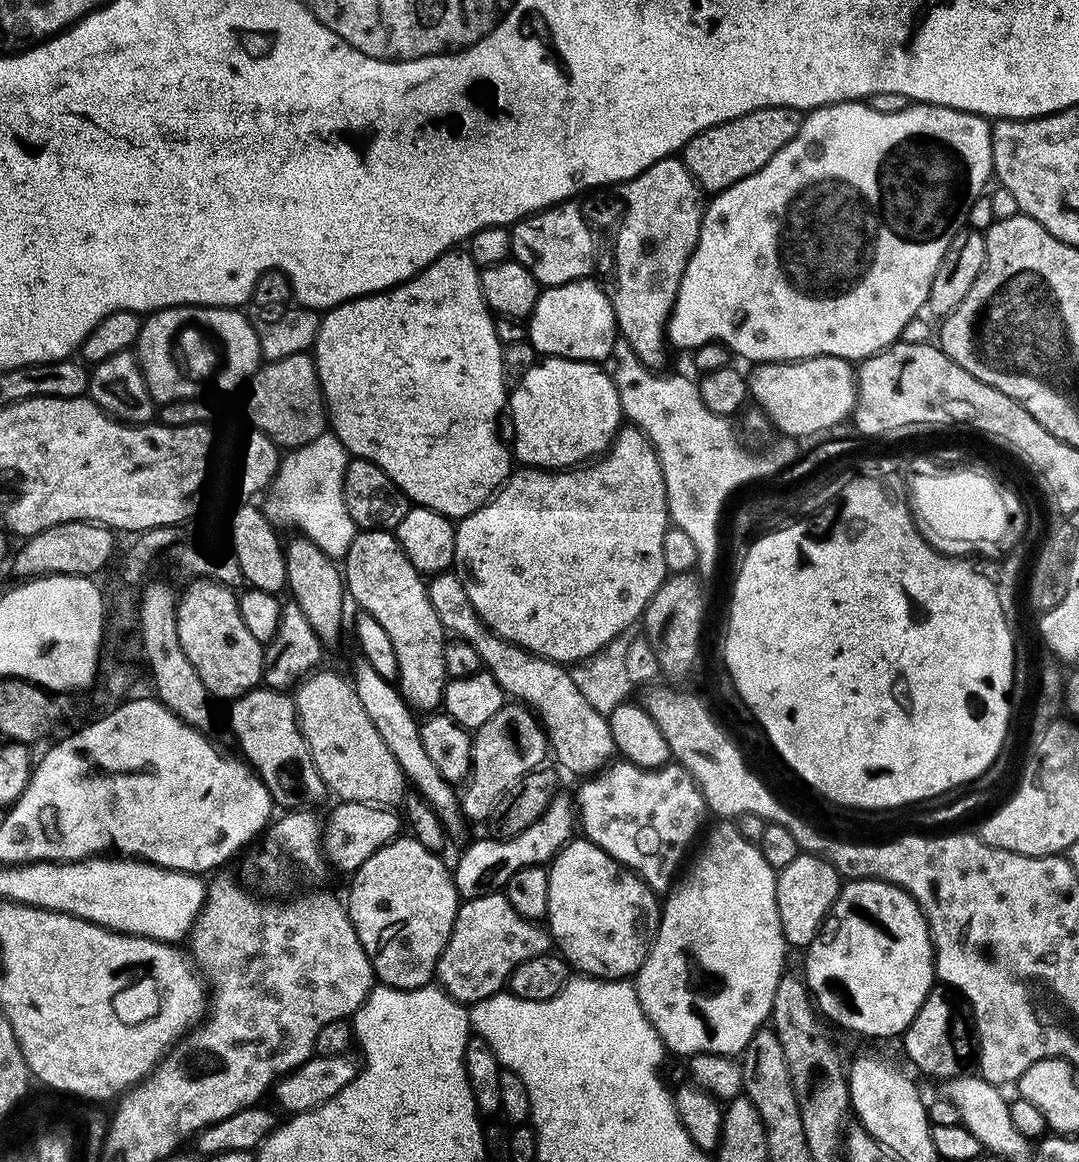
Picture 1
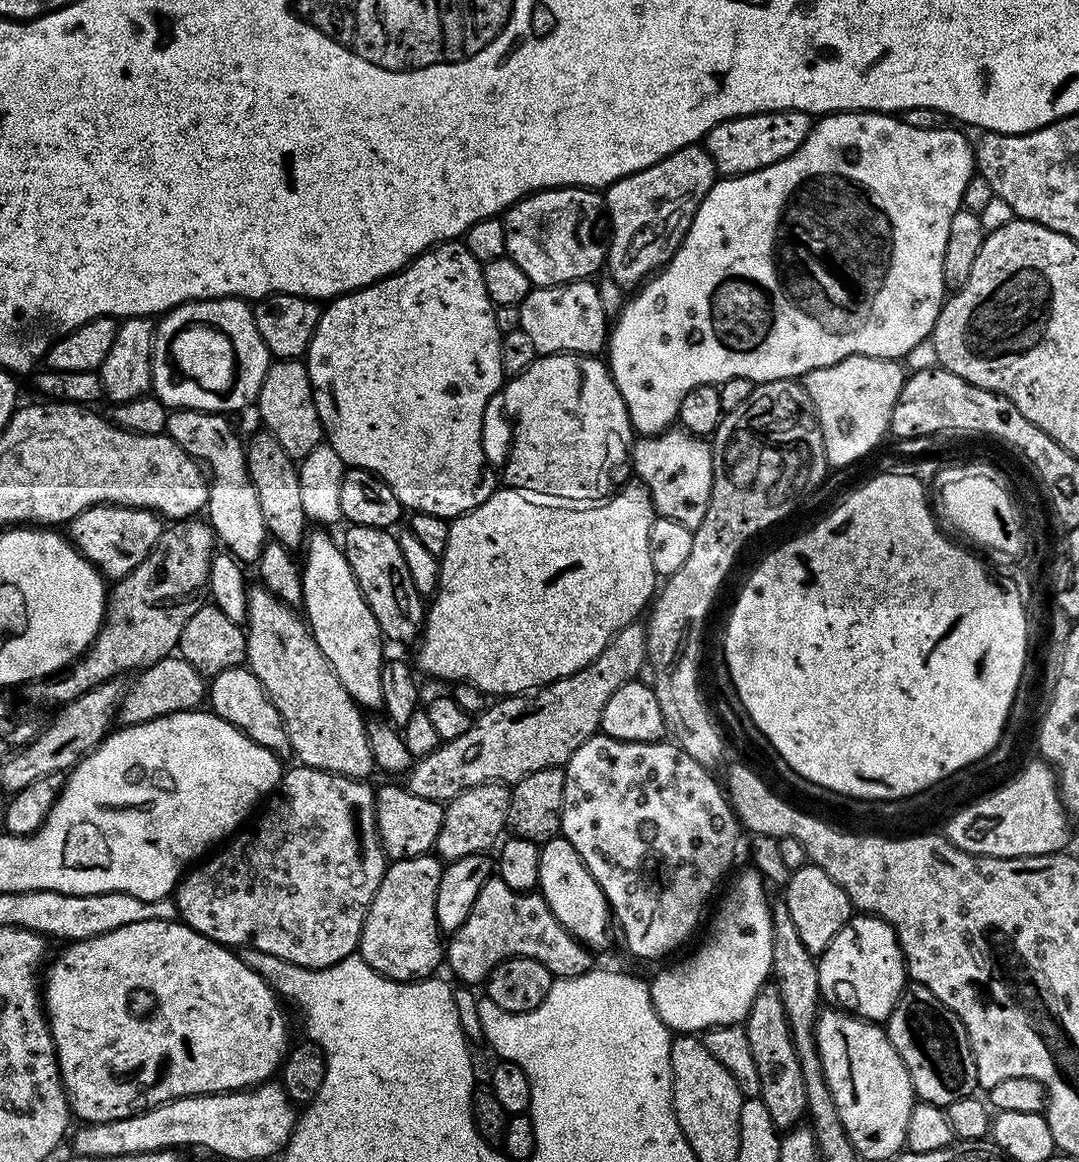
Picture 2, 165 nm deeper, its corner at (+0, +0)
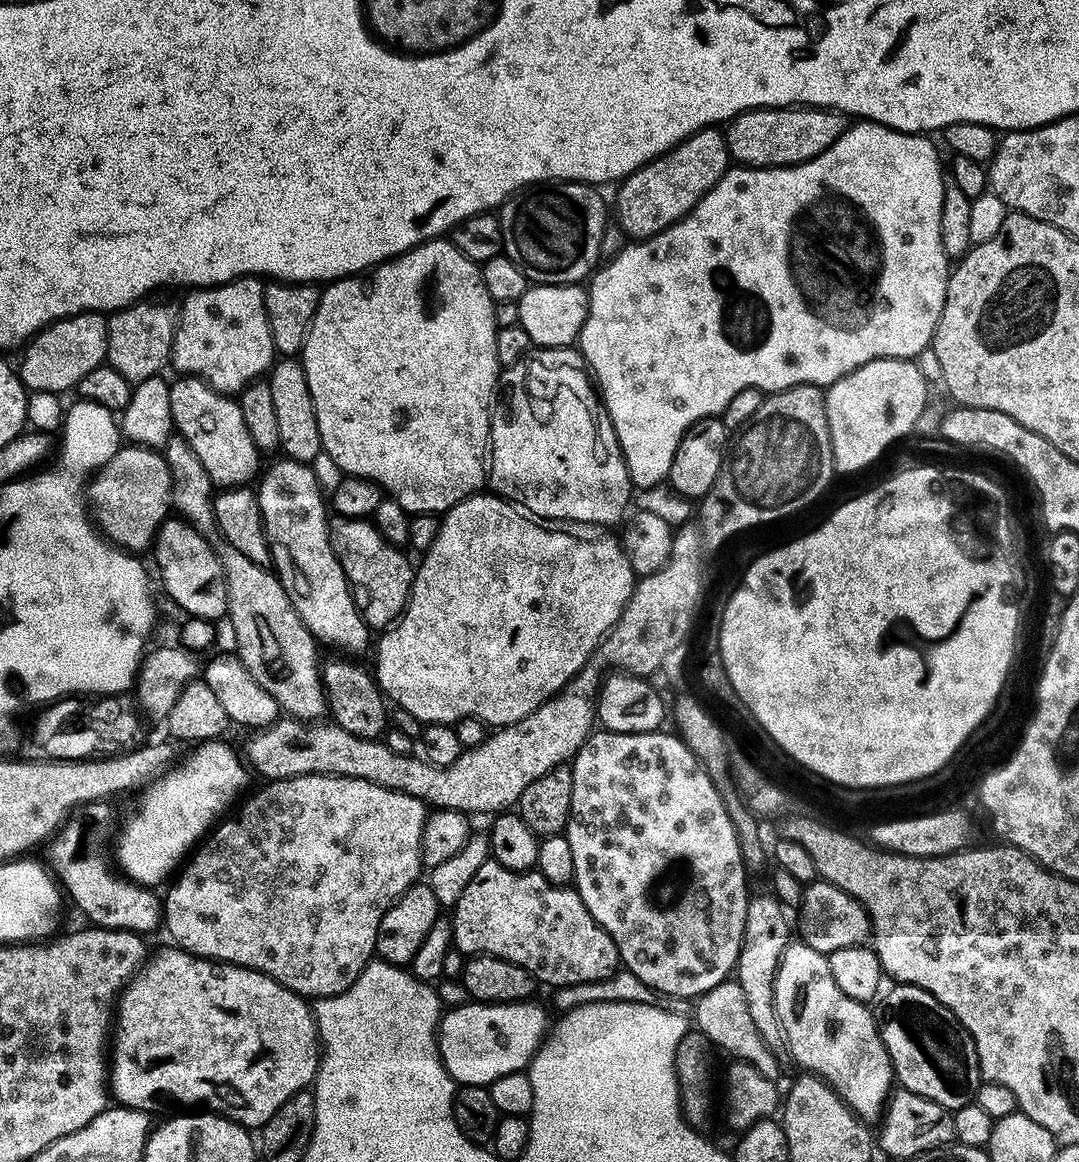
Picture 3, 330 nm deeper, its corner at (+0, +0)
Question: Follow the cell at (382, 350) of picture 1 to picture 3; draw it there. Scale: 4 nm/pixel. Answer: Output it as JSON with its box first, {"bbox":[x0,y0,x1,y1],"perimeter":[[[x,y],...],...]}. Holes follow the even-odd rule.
{"bbox":[302,238,502,514],"perimeter":[[[448,238],[427,240],[425,244],[419,244],[417,248],[403,252],[393,260],[377,264],[367,274],[331,281],[321,291],[318,310],[308,327],[308,337],[304,340],[302,363],[310,394],[314,398],[322,449],[330,454],[330,458],[334,458],[334,462],[338,462],[341,472],[373,480],[410,514],[446,513],[455,504],[461,504],[468,496],[477,495],[485,487],[486,453],[490,448],[490,409],[493,407],[492,391],[495,390],[496,384],[498,388],[498,377],[502,372],[498,358],[494,354],[497,329],[494,322],[495,309],[496,304],[482,282],[480,265],[466,258],[466,254],[455,248]]]}

